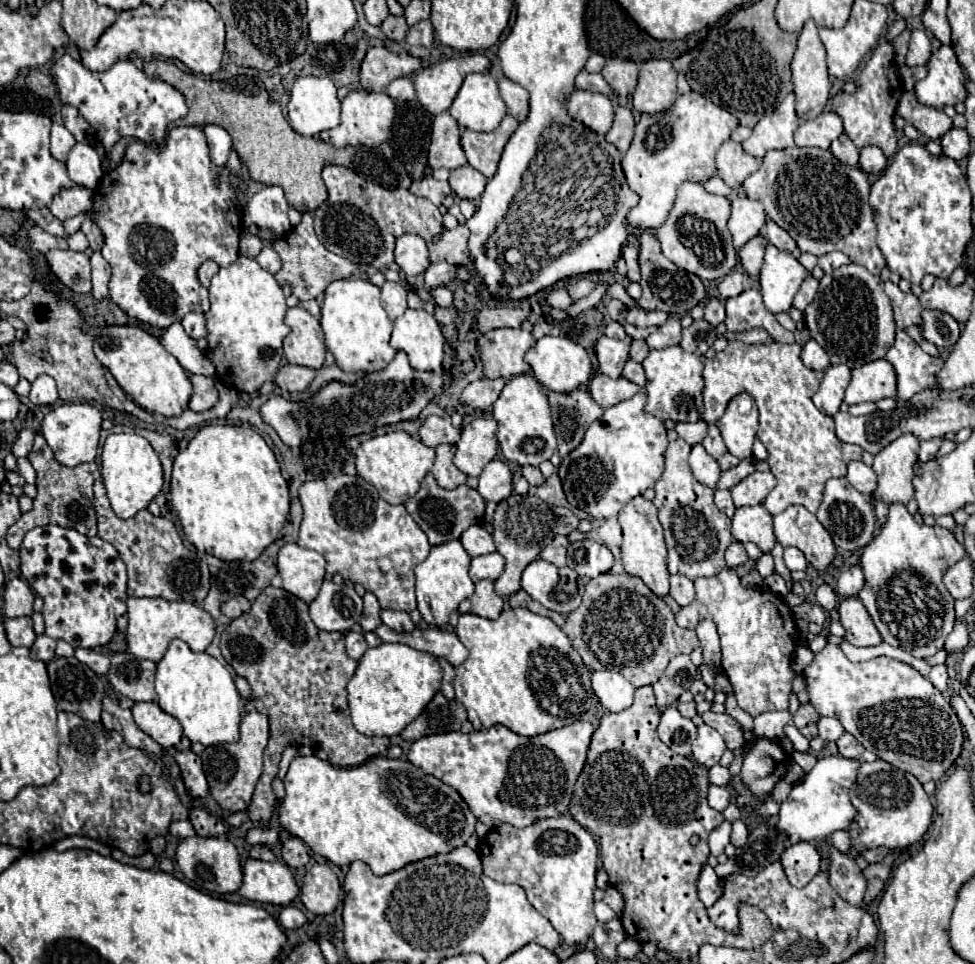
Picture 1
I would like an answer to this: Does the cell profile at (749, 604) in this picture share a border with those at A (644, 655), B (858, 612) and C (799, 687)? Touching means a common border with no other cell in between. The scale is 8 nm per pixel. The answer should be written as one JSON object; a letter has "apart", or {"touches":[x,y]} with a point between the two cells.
{"A":{"touches":[678,624]},"B":"apart","C":{"touches":[792,681]}}

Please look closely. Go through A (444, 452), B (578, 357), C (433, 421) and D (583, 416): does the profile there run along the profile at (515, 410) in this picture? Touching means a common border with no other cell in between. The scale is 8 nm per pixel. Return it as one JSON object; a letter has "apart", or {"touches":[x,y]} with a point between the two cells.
{"A":"apart","B":{"touches":[537,380]},"C":"apart","D":{"touches":[552,418]}}

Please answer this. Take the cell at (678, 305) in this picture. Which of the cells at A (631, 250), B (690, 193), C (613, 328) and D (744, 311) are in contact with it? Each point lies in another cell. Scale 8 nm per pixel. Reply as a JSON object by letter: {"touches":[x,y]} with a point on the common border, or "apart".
{"A":{"touches":[639,264]},"B":{"touches":[674,262]},"C":"apart","D":"apart"}

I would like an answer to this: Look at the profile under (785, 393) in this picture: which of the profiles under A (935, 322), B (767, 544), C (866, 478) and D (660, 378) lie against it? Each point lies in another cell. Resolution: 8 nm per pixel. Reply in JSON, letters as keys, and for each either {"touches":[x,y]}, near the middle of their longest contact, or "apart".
{"A":"apart","B":{"touches":[767,510]},"C":{"touches":[848,465]},"D":{"touches":[701,390]}}

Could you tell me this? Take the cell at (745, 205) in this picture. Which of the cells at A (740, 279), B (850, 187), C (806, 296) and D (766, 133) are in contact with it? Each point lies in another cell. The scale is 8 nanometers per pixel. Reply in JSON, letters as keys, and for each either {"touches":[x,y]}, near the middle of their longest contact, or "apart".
{"A":"apart","B":{"touches":[756,200]},"C":"apart","D":"apart"}

